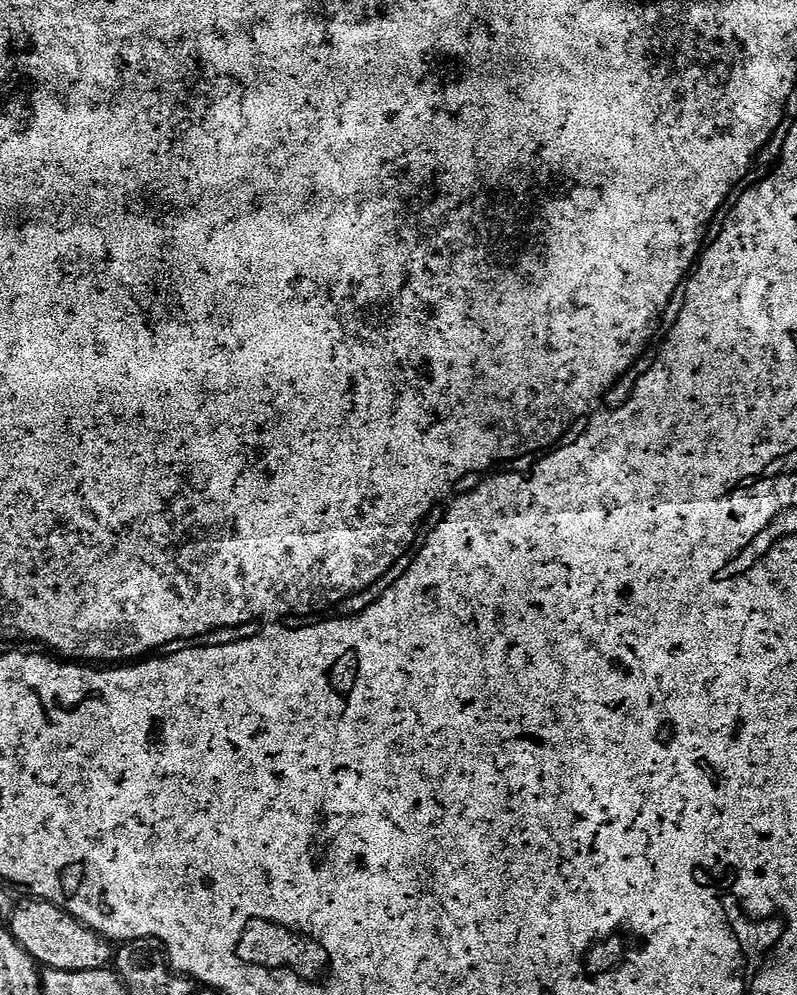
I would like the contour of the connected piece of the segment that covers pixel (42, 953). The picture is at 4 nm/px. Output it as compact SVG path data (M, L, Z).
M27 898L20 900L12 911L10 931L12 937L30 954L37 965L54 970L98 970L113 963L114 948L104 937L99 936L93 928L87 928L78 918L66 910L54 906L45 900Z

